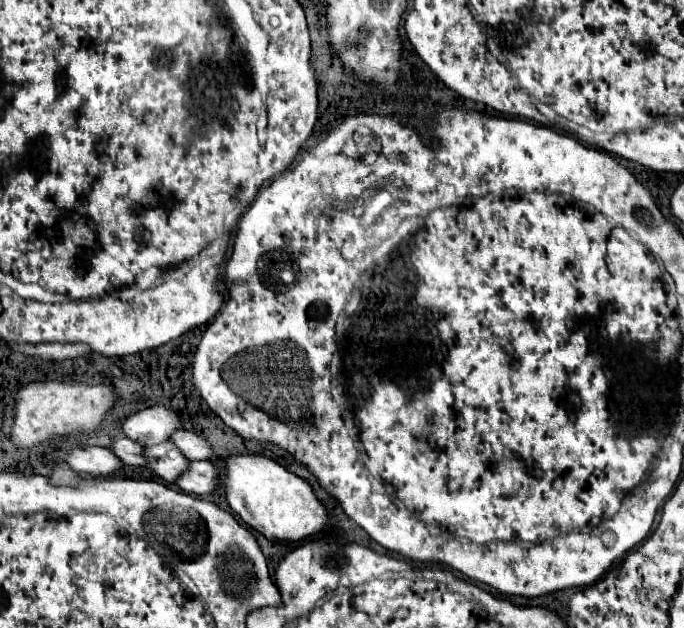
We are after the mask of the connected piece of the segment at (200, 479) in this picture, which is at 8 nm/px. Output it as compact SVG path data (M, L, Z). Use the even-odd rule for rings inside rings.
M192 461L188 471L176 481L176 485L190 495L210 495L216 489L220 471L212 461Z

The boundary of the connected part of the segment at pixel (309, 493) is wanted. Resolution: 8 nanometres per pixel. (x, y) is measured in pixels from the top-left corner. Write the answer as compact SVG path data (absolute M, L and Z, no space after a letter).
M234 455L222 461L222 485L228 505L240 519L270 541L300 541L328 525L326 507L316 499L312 487L268 457Z

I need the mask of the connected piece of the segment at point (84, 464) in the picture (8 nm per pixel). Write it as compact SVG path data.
M74 447L66 455L66 463L76 471L90 477L110 477L120 471L124 465L120 459L106 447Z

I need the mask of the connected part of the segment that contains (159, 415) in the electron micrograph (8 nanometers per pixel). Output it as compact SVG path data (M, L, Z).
M162 405L148 407L140 413L130 415L124 421L126 437L138 441L144 447L164 443L168 441L168 435L172 435L172 431L180 431L180 429L182 429L182 423L178 415Z

